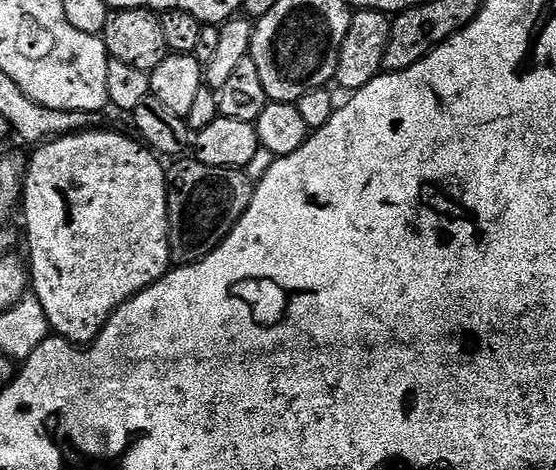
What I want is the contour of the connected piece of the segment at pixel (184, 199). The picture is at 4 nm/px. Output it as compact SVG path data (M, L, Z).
M179 159L167 174L167 238L176 266L192 265L209 256L245 215L255 194L255 185L243 169L209 167L194 159Z

